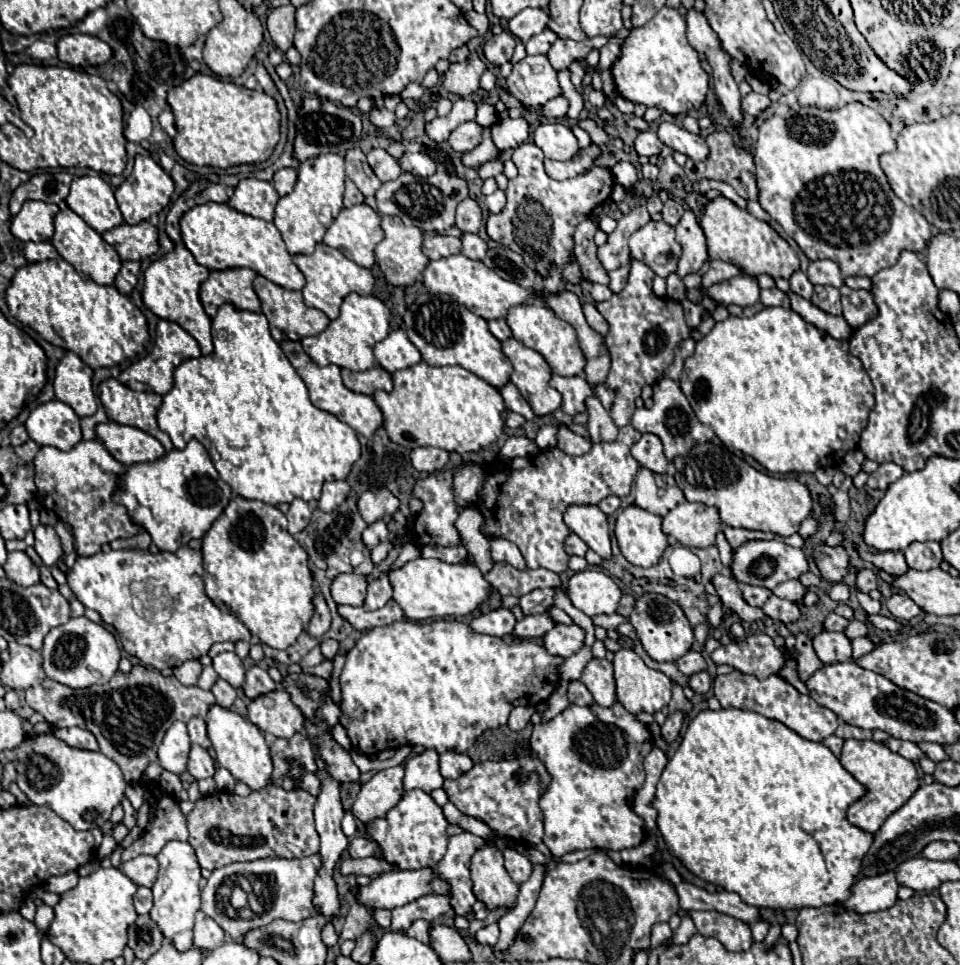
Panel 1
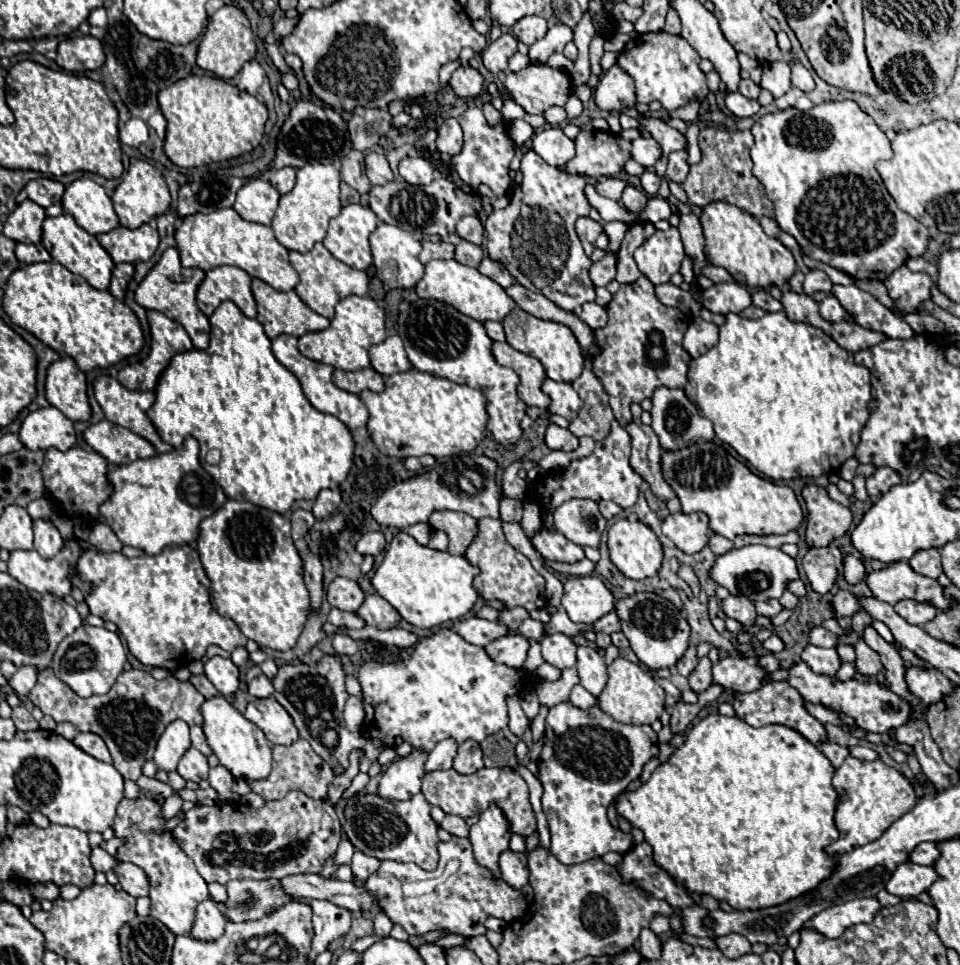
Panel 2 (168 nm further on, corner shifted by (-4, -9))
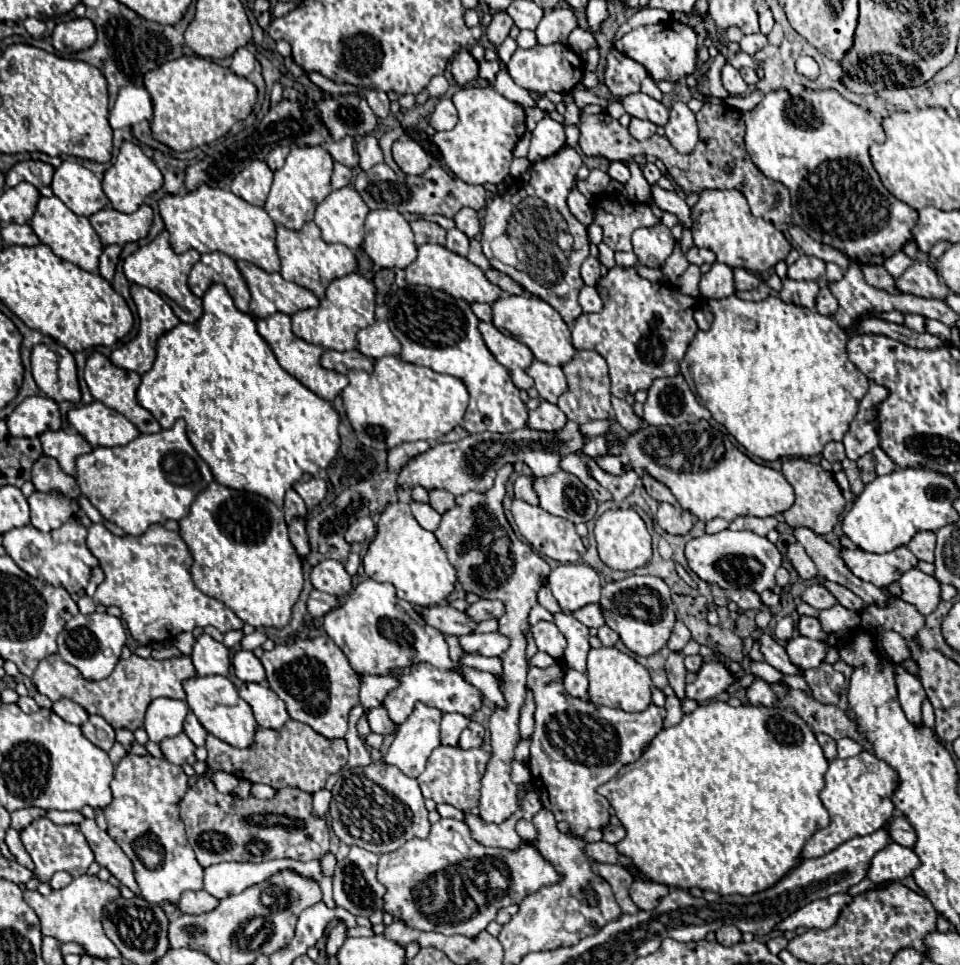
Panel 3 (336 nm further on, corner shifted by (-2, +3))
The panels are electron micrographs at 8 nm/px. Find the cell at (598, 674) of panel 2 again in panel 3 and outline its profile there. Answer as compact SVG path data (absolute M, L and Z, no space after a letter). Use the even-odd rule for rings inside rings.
M564 612L554 614L554 624L566 636L566 642L568 642L566 652L564 652L566 664L578 672L584 672L586 670L586 654L590 650L588 628L582 622L578 622L572 614L564 614Z

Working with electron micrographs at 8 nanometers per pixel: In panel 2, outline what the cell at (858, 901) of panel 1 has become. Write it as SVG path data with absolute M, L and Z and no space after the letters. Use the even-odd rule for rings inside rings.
M856 898L856 900L836 904L836 906L822 910L804 926L814 928L816 932L820 932L828 938L838 938L850 926L870 924L880 910L882 910L882 906L880 906L878 898Z

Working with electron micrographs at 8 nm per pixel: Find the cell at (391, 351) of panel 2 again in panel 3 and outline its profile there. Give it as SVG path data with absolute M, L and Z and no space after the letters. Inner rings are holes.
M376 320L372 326L358 330L356 334L358 350L368 358L382 358L388 354L400 354L400 344L390 332L388 324L382 320Z

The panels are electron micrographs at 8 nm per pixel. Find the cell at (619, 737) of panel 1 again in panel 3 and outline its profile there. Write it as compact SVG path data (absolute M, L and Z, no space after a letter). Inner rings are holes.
M556 660L548 668L530 666L528 670L526 688L532 690L536 702L536 724L530 742L530 774L542 806L550 808L558 822L568 822L574 836L584 836L590 828L602 830L610 818L610 804L596 788L612 780L622 766L638 760L646 744L662 730L666 710L650 704L644 712L630 714L618 708L596 706L566 694L562 678L562 660Z

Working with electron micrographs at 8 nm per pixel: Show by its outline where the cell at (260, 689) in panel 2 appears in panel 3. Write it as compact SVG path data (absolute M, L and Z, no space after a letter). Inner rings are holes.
M238 650L232 656L232 666L236 676L242 682L256 682L256 684L266 684L266 672L260 664L260 660L254 656L254 652L246 652L246 650Z

